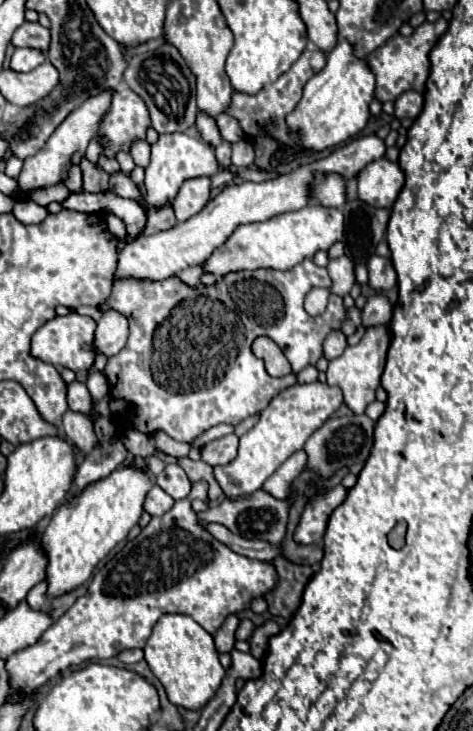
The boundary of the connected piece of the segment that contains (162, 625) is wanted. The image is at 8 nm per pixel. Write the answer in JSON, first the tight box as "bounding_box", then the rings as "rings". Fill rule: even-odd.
{"bounding_box":[145,613,225,711],"rings":[[[167,613],[155,623],[153,633],[145,645],[145,661],[149,663],[153,675],[165,687],[169,701],[175,707],[191,711],[203,709],[209,703],[209,699],[217,693],[225,677],[225,669],[219,663],[213,637],[187,615]]]}

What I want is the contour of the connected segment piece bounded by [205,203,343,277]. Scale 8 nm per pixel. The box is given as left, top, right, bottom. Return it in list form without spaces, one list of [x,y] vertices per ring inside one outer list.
[[[309,203],[307,207],[291,213],[275,215],[261,223],[239,225],[233,235],[219,247],[205,263],[205,271],[223,277],[231,271],[243,269],[279,269],[287,271],[301,263],[305,257],[313,257],[317,251],[327,251],[335,241],[343,239],[343,213],[339,209]]]

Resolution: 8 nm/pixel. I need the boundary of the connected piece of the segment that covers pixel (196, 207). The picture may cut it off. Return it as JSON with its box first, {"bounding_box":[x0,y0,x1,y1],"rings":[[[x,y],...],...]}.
{"bounding_box":[173,177,211,221],"rings":[[[209,177],[189,179],[187,183],[183,183],[183,187],[179,189],[173,201],[173,211],[177,215],[177,221],[187,221],[189,217],[197,215],[205,207],[205,203],[211,199],[209,191],[211,191]]]}

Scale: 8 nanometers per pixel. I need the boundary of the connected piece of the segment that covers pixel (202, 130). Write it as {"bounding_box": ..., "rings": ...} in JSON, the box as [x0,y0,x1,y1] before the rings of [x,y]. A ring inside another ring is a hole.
{"bounding_box":[195,113,221,147],"rings":[[[199,113],[199,119],[197,119],[197,125],[195,125],[199,137],[211,145],[211,147],[217,147],[221,143],[221,133],[219,133],[219,127],[215,123],[215,119],[207,119],[207,115]]]}

